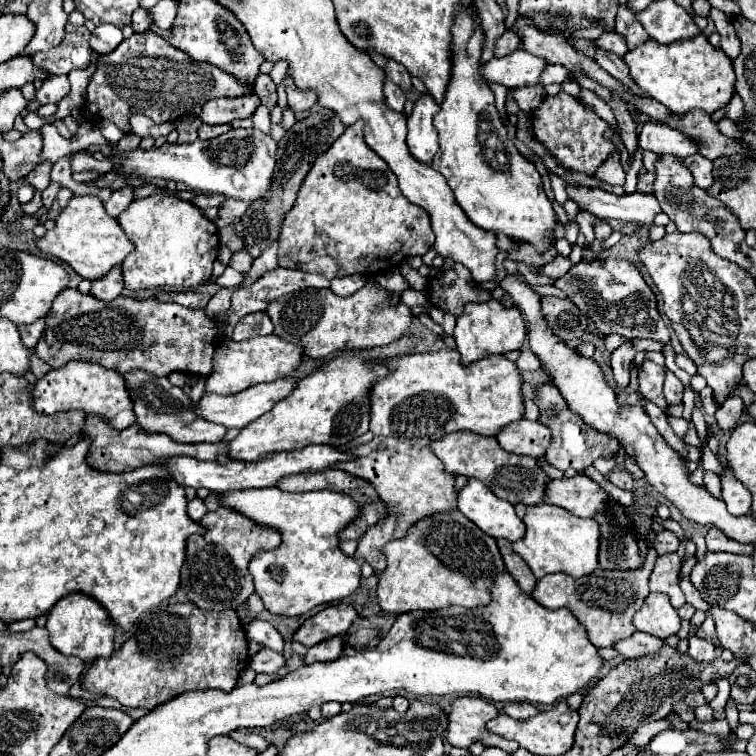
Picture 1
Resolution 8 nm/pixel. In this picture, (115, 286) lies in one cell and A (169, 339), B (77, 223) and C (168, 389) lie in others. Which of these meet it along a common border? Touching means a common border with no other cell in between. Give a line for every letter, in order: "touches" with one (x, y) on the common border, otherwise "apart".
A: touches (103, 300)
B: touches (107, 273)
C: apart

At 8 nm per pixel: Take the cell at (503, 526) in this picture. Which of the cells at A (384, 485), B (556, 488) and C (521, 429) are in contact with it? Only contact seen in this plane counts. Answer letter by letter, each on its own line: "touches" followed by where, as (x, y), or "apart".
A: touches (456, 500)
B: apart
C: apart

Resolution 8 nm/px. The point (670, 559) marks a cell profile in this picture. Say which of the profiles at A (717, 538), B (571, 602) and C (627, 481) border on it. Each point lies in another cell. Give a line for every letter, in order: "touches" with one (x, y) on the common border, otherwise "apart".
A: apart
B: touches (651, 573)
C: apart

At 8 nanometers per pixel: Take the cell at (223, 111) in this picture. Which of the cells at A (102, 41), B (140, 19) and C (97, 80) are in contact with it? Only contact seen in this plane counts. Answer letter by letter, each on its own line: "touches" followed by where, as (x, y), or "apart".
A: apart
B: apart
C: touches (221, 97)

